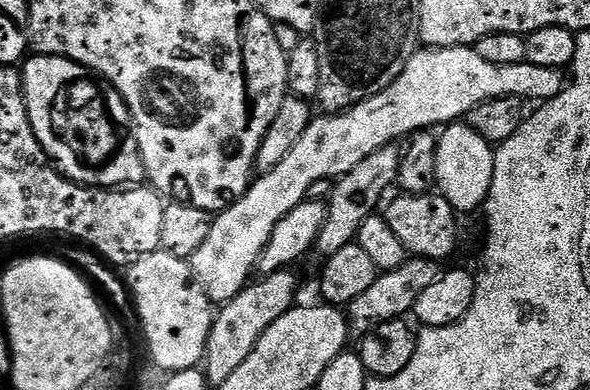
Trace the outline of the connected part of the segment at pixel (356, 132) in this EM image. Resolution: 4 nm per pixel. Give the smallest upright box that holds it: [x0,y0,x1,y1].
[191,47,567,303]

